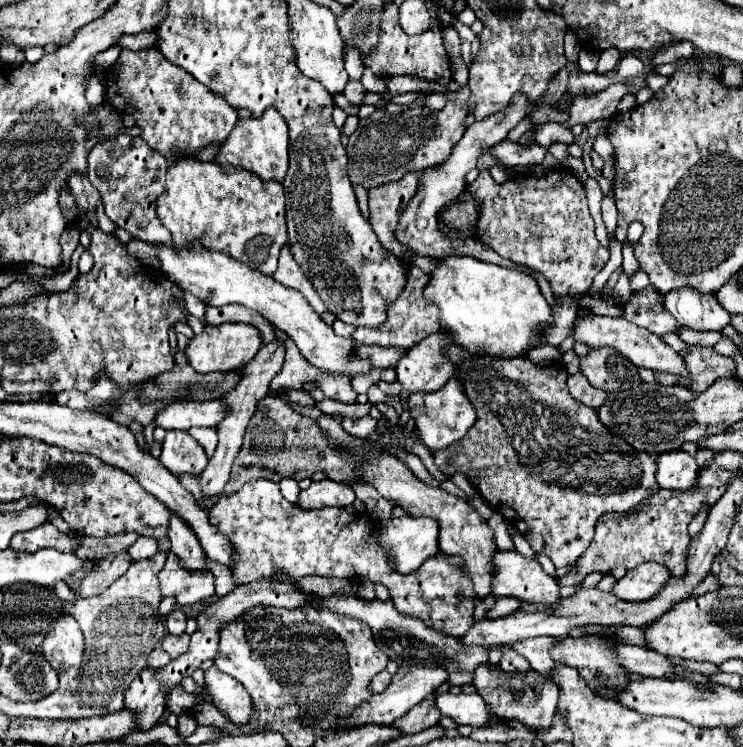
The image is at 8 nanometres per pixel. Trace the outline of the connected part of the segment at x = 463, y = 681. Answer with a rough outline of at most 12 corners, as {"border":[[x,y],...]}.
{"border":[[455,671],[449,675],[451,685],[473,683],[473,671]]}

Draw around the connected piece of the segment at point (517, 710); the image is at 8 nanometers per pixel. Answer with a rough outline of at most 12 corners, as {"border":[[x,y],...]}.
{"border":[[477,667],[475,687],[503,721],[551,727],[559,687],[537,671]]}

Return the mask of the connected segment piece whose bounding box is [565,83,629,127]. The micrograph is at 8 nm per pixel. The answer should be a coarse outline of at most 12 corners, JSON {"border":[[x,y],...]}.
{"border":[[613,83],[596,95],[575,97],[569,121],[587,125],[613,117],[629,89]]}

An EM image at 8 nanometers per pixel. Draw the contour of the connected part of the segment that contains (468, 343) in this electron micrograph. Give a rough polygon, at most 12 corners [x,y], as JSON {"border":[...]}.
{"border":[[445,257],[427,301],[459,347],[525,357],[553,325],[537,281]]}

